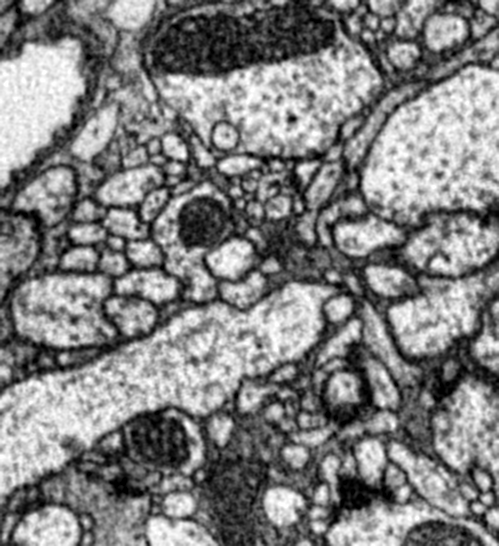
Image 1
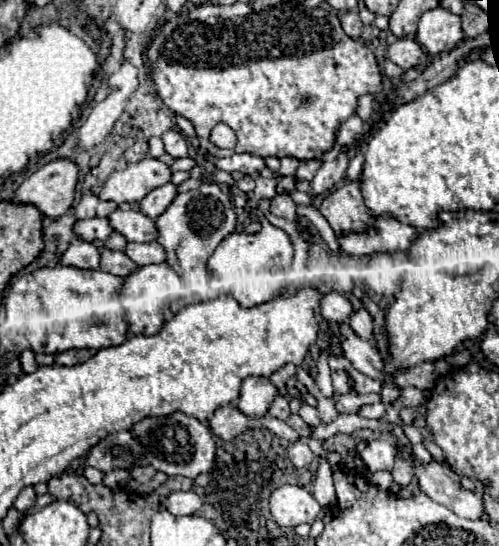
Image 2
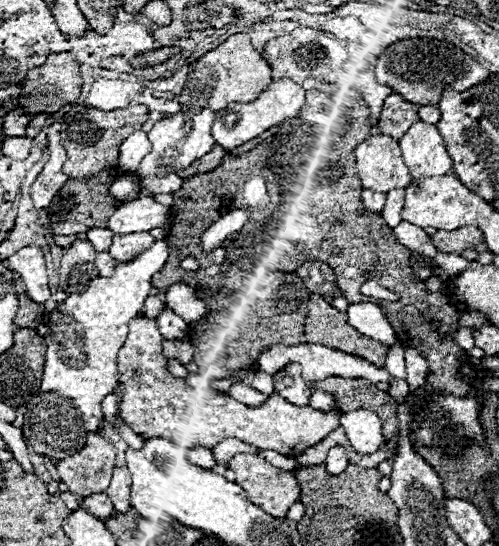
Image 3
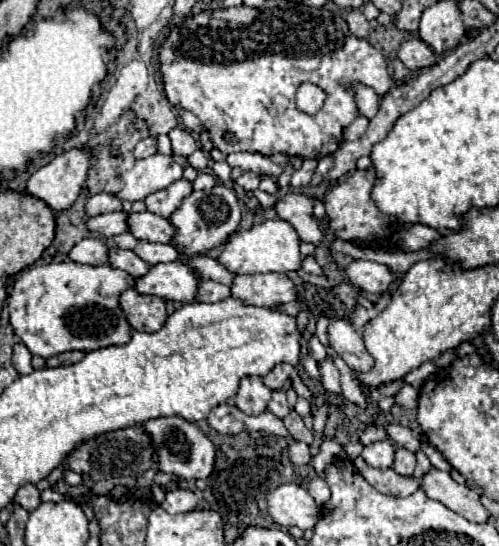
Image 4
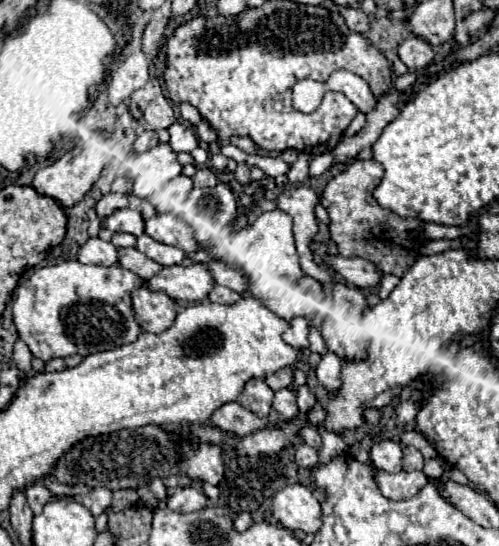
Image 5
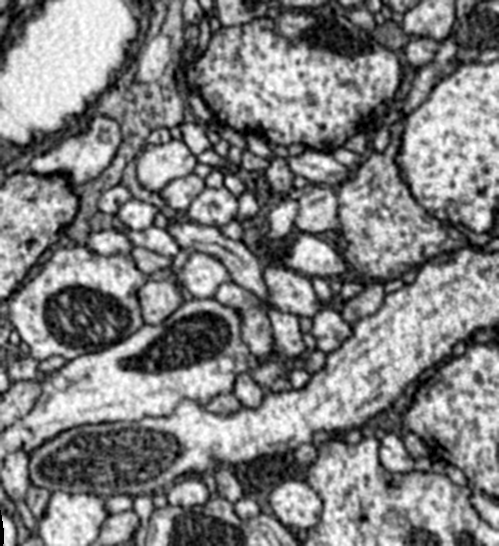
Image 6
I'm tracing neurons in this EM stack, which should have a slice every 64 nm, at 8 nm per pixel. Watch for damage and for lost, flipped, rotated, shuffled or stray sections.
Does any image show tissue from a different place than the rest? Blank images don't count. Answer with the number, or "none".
3

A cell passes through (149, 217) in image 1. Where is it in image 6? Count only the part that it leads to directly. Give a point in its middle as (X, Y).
(179, 195)

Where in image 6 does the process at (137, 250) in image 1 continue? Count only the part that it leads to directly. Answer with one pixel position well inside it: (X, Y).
(158, 240)

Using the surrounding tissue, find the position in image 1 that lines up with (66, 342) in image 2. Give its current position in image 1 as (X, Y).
(62, 343)

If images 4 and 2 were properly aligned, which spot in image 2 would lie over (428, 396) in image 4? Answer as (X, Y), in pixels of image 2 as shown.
(432, 396)

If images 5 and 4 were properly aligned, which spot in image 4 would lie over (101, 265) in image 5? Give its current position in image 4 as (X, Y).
(97, 262)

